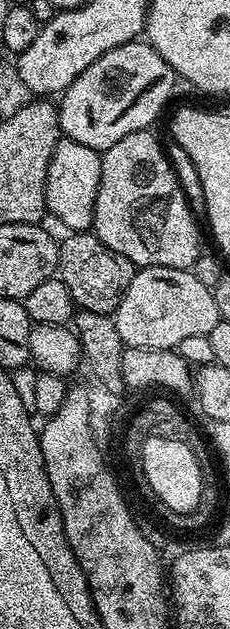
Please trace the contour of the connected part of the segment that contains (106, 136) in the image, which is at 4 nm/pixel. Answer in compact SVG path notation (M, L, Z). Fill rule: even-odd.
M136 39L121 47L113 47L105 51L97 63L89 63L89 67L85 67L85 71L81 71L81 75L77 75L77 79L73 79L73 83L63 90L57 101L59 132L66 140L76 141L90 149L102 151L113 147L113 143L121 143L125 135L154 126L155 116L166 107L175 89L175 81L177 74L146 40Z

